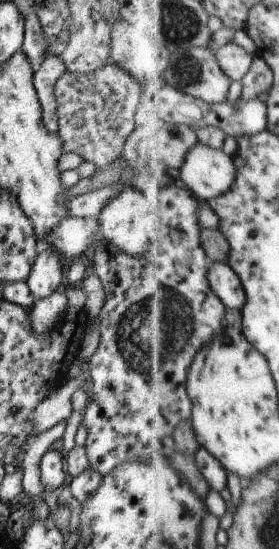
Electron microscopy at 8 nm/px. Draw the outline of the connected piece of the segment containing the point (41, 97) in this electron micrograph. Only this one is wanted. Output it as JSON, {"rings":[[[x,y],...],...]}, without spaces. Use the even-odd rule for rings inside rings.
{"rings":[[[59,57],[46,58],[41,61],[39,68],[32,74],[33,86],[37,93],[37,98],[40,104],[40,119],[47,132],[56,134],[58,131],[58,124],[56,121],[56,102],[53,94],[54,82],[66,68],[59,60]]]}

